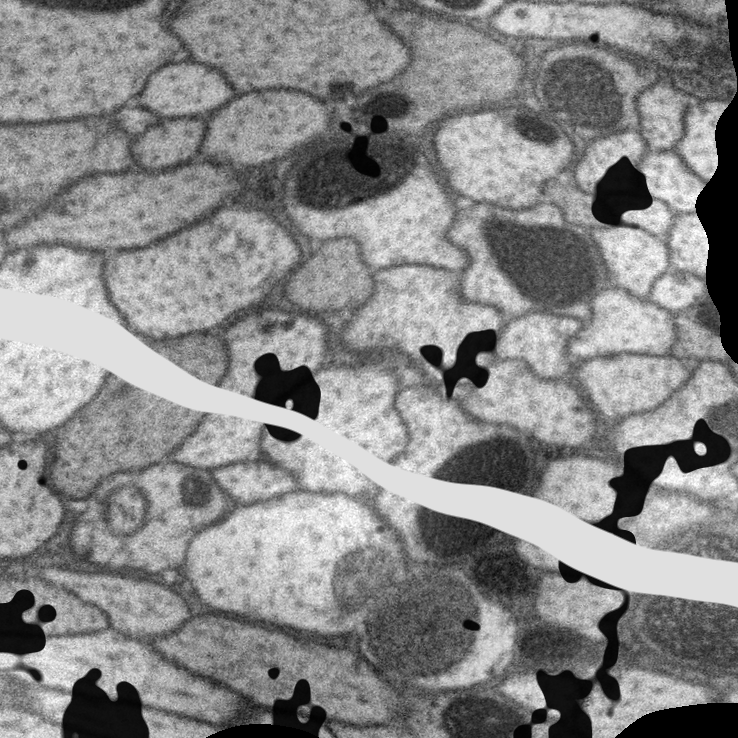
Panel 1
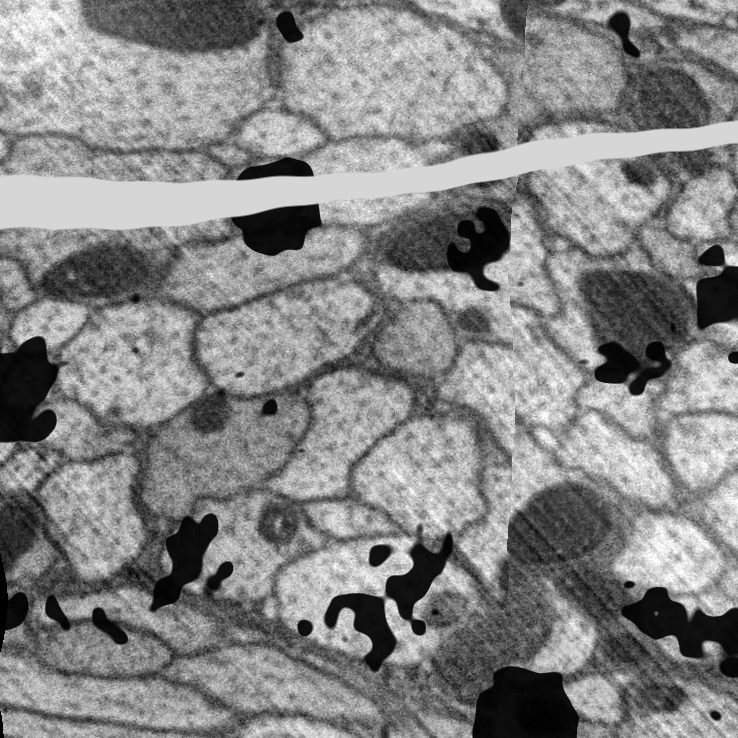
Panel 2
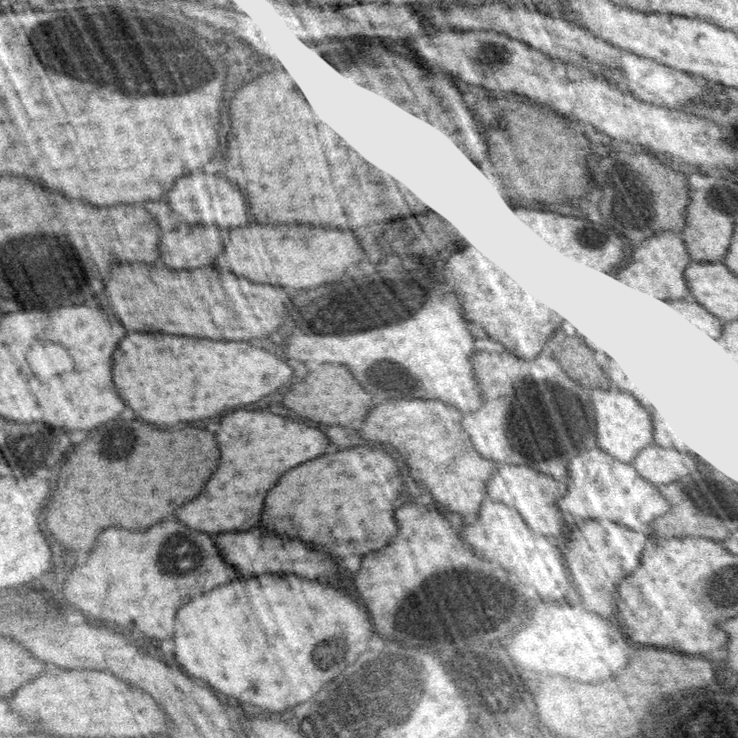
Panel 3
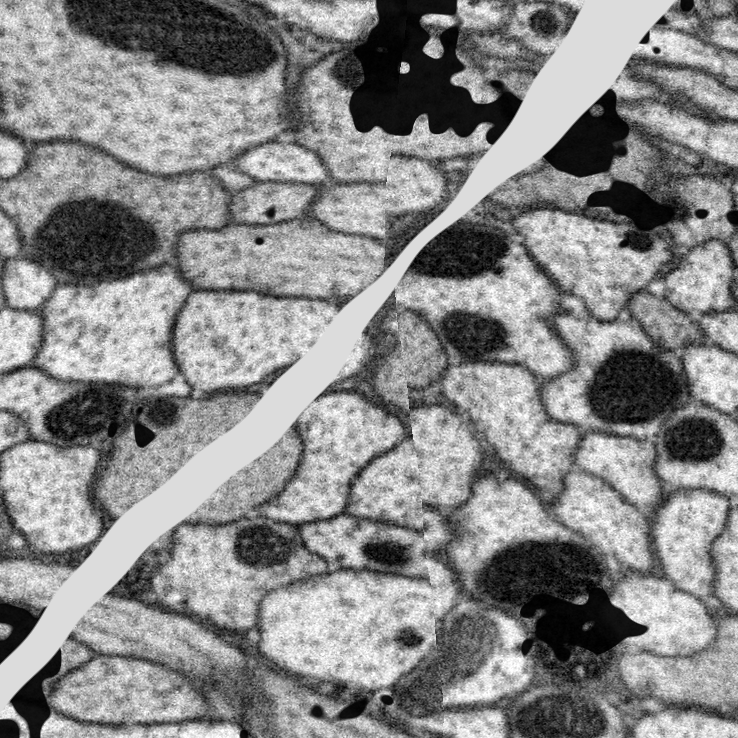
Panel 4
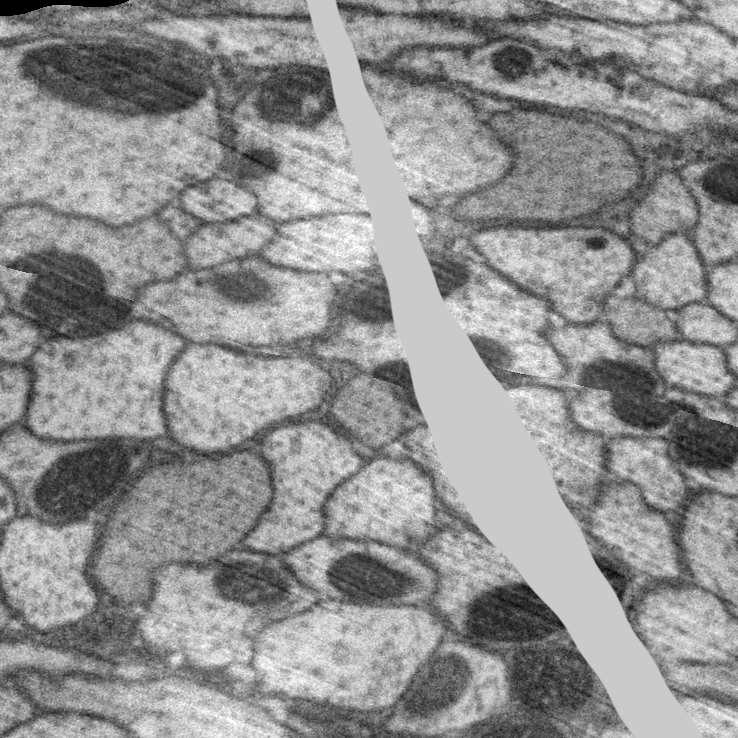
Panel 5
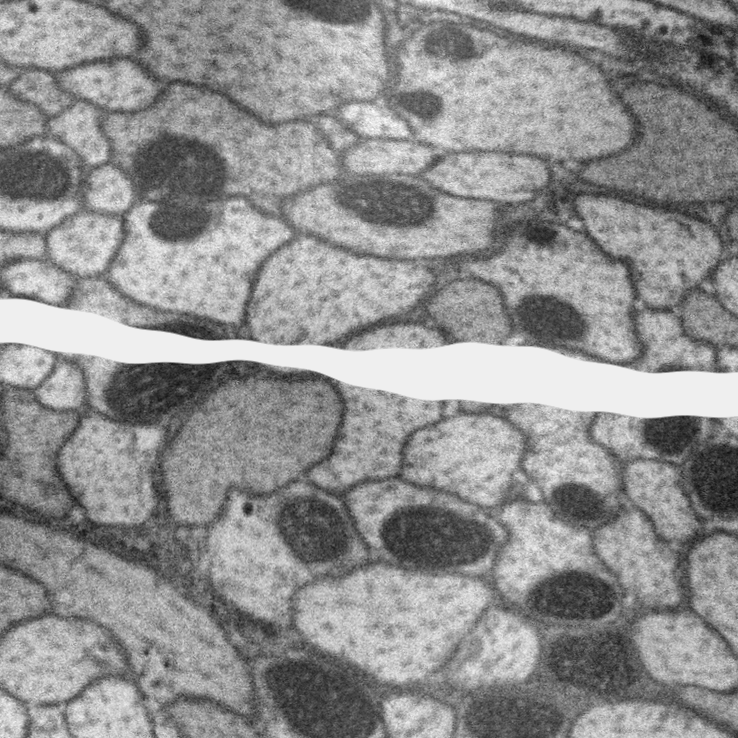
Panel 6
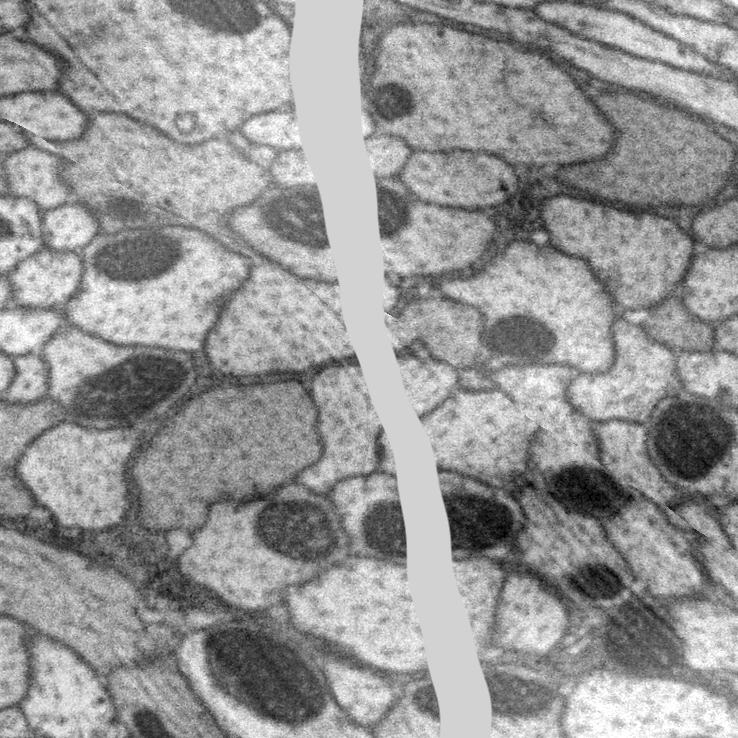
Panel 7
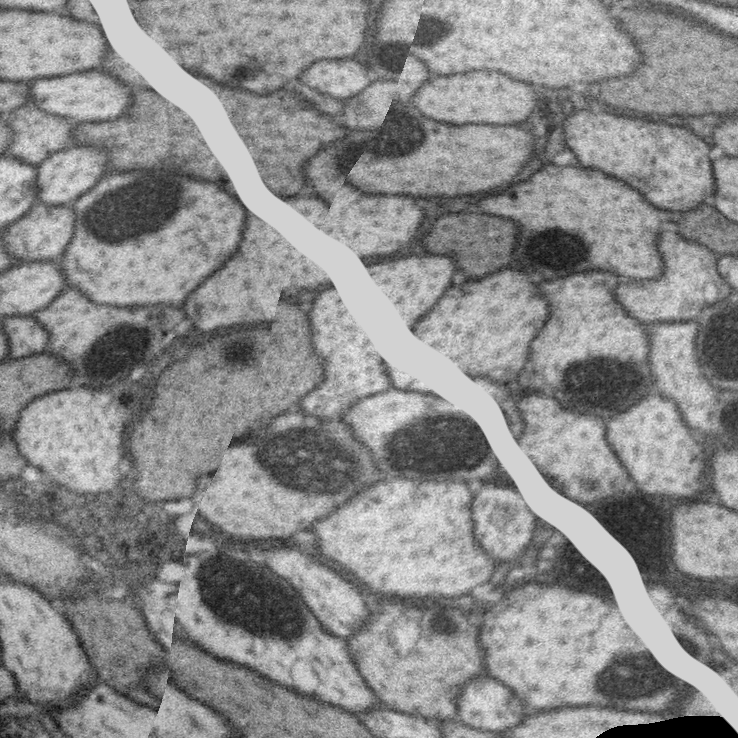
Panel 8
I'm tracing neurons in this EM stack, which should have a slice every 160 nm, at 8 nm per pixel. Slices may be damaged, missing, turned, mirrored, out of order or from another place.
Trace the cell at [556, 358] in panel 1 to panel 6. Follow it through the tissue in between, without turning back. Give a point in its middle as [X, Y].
[655, 486]

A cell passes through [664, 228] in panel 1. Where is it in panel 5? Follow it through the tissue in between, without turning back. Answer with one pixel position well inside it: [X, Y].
[701, 324]

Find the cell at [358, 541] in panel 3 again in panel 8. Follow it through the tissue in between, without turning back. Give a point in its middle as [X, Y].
[488, 326]

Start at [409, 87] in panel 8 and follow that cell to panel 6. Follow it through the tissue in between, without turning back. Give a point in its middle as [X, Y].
[405, 157]

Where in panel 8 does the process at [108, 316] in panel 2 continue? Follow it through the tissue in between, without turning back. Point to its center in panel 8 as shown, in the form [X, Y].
[143, 238]

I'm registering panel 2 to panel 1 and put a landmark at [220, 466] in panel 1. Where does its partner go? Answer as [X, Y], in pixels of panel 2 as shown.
[296, 498]

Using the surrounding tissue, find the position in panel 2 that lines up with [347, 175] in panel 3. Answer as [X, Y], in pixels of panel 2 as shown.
[433, 87]

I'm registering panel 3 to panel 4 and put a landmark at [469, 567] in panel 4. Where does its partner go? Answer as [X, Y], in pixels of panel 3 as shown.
[397, 605]

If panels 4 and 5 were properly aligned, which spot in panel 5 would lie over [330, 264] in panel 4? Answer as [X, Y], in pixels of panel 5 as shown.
[256, 306]

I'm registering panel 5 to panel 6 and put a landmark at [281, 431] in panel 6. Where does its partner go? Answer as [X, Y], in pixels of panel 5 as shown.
[227, 509]

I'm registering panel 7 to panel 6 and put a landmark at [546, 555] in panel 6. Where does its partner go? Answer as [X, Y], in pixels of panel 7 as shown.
[548, 536]

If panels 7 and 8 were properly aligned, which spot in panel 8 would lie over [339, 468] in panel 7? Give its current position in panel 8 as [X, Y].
[328, 392]

